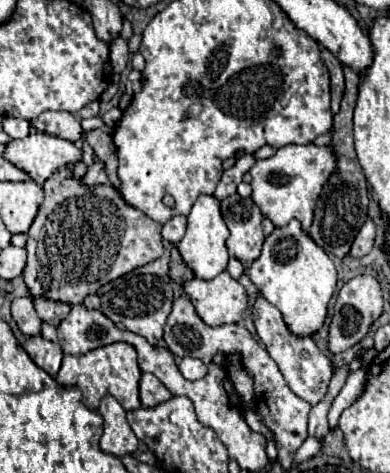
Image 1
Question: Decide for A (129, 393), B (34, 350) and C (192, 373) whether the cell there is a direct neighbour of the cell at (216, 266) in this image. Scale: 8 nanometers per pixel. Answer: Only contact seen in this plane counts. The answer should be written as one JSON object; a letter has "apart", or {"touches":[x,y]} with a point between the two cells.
{"A":"apart","B":"apart","C":"apart"}

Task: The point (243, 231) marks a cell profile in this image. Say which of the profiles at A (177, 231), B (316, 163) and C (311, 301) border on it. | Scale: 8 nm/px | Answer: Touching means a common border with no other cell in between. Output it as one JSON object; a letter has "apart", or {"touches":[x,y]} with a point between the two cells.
{"A":"apart","B":{"touches":[256,204]},"C":{"touches":[260,253]}}

